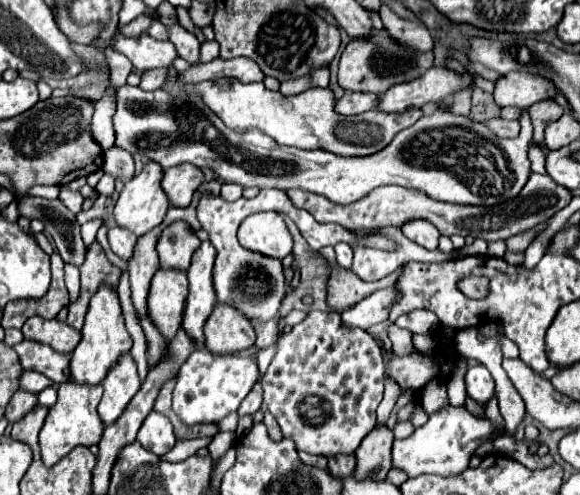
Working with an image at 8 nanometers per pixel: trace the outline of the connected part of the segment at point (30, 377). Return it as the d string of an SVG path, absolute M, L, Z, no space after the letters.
M22 373L22 377L20 377L22 381L20 381L20 387L22 389L28 389L28 391L32 391L32 393L38 393L38 391L42 391L44 387L48 387L48 385L54 385L54 383L50 383L50 379L46 379L44 375L40 375L40 373Z

